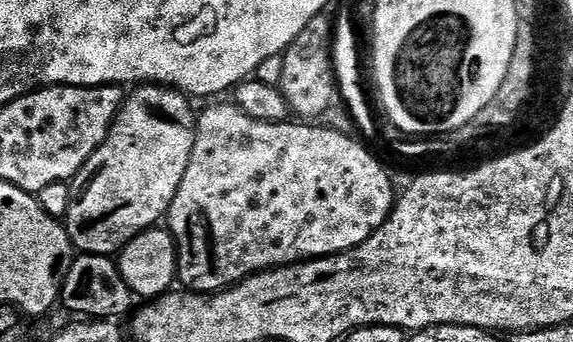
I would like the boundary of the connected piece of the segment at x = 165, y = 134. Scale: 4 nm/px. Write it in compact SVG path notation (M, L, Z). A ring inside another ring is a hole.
M142 85L135 91L138 92L136 92L131 99L129 96L129 98L123 102L122 110L119 111L118 118L115 119L114 127L108 133L104 145L93 157L91 157L89 163L87 163L85 174L87 176L90 175L90 180L87 181L86 188L84 188L79 195L77 192L76 198L70 204L70 213L68 216L68 230L70 232L70 237L74 241L75 248L77 248L79 252L88 255L117 256L135 237L141 235L143 231L151 230L155 225L161 224L158 222L160 222L165 215L168 215L168 212L173 208L174 198L185 179L185 175L189 172L189 165L192 161L194 146L197 143L199 121L199 116L196 114L196 111L194 113L194 107L190 104L190 102L192 102L191 96L165 85Z

